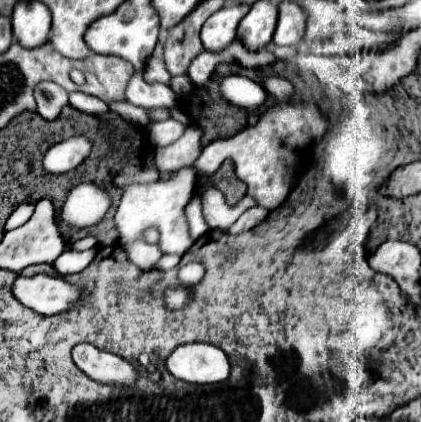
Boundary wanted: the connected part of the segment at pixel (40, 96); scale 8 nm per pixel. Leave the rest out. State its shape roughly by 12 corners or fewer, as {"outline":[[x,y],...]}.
{"outline":[[54,82],[34,90],[38,114],[58,118],[68,106],[68,92]]}

